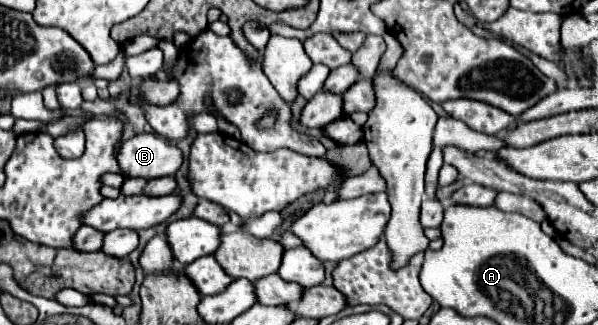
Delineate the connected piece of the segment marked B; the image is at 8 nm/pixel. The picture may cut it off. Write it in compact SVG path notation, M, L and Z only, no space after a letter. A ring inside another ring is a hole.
M134 135L130 141L122 143L116 159L126 179L156 179L174 175L182 165L180 149L168 139L156 135Z

